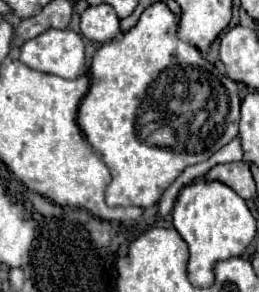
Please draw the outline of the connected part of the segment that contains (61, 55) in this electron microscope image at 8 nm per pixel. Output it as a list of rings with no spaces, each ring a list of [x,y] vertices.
[[[46,30],[20,48],[20,62],[44,74],[72,80],[88,76],[82,38],[72,30]]]

